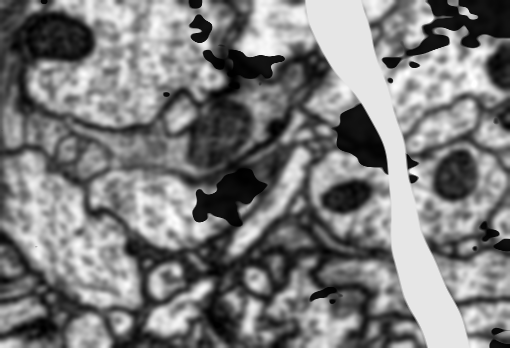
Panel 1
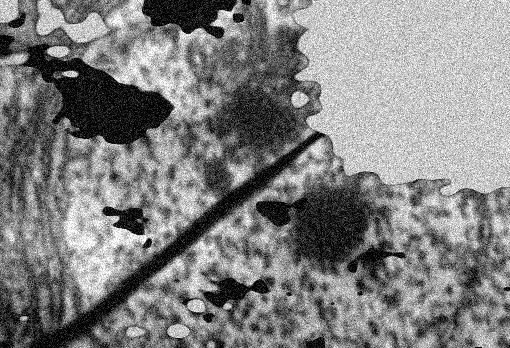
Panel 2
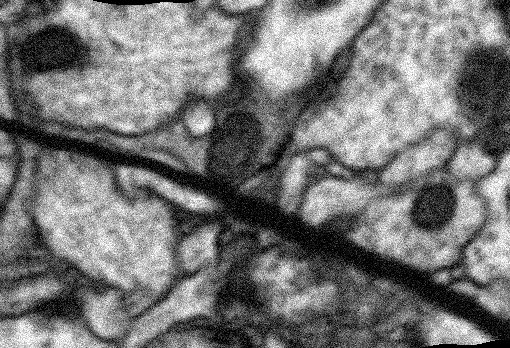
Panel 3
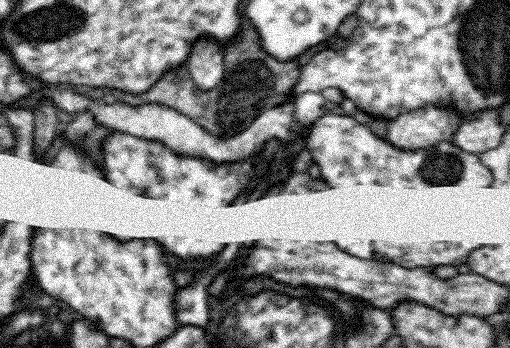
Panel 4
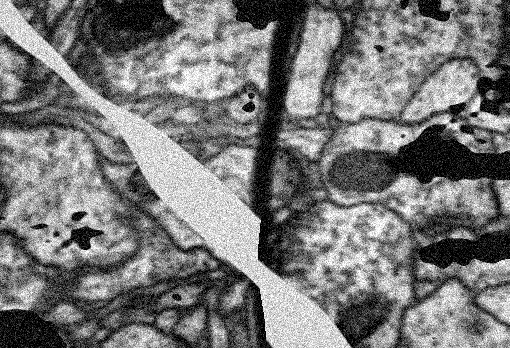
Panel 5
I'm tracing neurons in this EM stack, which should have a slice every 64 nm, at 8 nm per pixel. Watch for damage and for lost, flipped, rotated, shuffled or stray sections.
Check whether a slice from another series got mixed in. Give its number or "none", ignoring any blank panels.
2

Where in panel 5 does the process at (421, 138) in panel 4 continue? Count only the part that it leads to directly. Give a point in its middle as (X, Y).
(449, 90)

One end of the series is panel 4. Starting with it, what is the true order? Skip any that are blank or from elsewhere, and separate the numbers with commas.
4, 3, 1, 5

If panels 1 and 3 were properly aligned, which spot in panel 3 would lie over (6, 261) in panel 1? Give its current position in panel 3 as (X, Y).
(28, 238)

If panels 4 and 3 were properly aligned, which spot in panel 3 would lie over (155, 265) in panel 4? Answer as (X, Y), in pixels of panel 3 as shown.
(165, 219)

